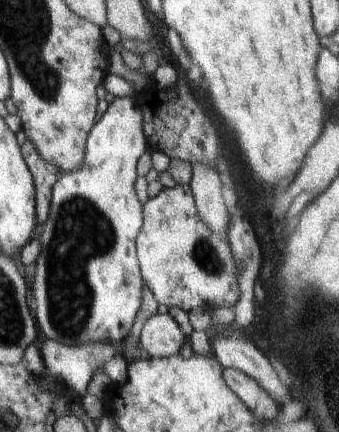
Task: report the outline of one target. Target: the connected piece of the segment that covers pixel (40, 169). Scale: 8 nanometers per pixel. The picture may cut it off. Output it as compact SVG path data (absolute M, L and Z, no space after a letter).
M30 140L22 144L21 154L33 178L36 226L40 226L48 221L52 190L61 171L56 164L46 162Z

